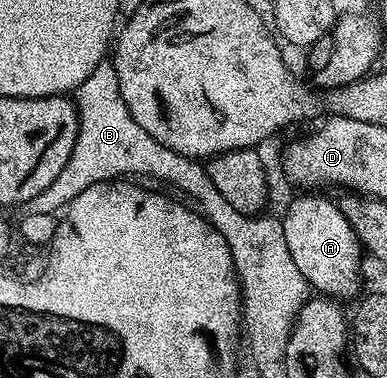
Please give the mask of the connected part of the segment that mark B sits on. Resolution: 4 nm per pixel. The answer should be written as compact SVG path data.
M114 62L99 63L97 69L93 69L93 73L89 73L89 77L85 77L85 81L75 88L73 98L75 108L79 110L79 132L73 153L69 153L69 161L65 161L65 169L57 173L53 185L26 203L26 213L58 216L73 201L73 197L89 189L89 185L109 183L120 177L148 175L159 185L170 178L198 196L200 207L207 207L211 219L219 224L220 232L226 235L234 248L233 265L238 275L241 323L245 331L277 331L281 327L281 333L285 333L283 340L288 342L299 311L309 298L309 288L289 253L289 245L285 245L282 222L268 213L246 215L233 209L233 205L217 193L213 181L209 181L206 166L200 160L173 153L173 149L165 149L161 141L153 141L153 137L137 125L121 97Z

